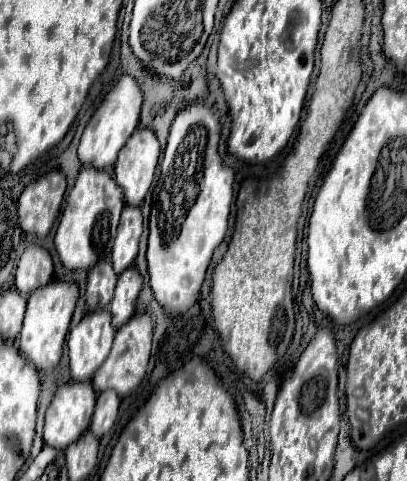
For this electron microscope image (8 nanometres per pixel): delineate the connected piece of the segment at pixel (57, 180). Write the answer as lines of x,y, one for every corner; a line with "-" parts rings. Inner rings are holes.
53,170
29,184
19,198
19,226
25,234
45,238
53,228
67,182
59,170

